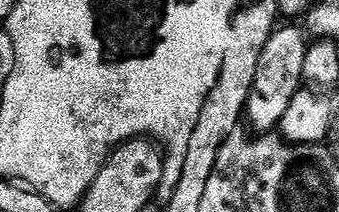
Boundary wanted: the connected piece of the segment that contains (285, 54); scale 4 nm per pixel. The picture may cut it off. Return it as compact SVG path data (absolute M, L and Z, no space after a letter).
M280 26L269 37L269 41L265 41L265 49L261 49L261 61L257 61L257 81L253 81L253 89L245 108L245 119L246 122L251 122L252 132L274 132L280 126L285 113L289 113L293 97L297 97L304 86L303 74L309 35L302 26L299 27Z

